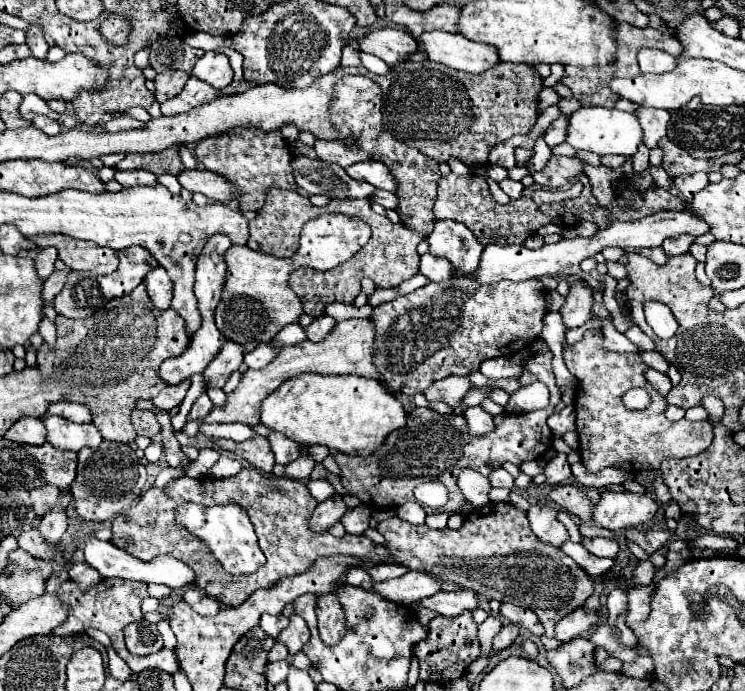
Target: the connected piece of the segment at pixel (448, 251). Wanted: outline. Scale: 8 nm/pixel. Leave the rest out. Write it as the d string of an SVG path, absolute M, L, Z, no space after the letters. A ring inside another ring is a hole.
M434 221L434 231L428 235L428 243L430 243L430 253L454 263L458 273L472 273L478 269L484 245L474 237L474 233L470 233L470 229L466 229L466 225L458 221Z

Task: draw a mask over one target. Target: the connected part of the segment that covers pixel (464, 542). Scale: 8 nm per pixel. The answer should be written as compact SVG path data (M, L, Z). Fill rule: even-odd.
M488 503L470 511L458 531L434 531L426 525L412 525L398 517L378 523L378 531L386 537L386 547L394 555L394 563L410 569L426 569L444 581L454 581L480 597L500 603L512 603L538 615L546 629L546 637L554 635L554 625L576 611L592 593L594 579L562 549L544 545L534 537L526 511L510 503Z

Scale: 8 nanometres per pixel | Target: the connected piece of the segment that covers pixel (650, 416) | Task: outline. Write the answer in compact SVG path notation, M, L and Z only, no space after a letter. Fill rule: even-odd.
M598 329L586 331L584 339L564 347L564 363L568 367L568 371L580 381L578 391L576 391L576 401L574 401L574 409L576 409L576 431L580 437L580 457L582 463L586 465L588 471L596 473L604 467L622 467L626 471L630 469L660 469L660 463L664 459L670 457L692 457L696 453L702 453L710 441L712 441L712 425L710 421L688 421L688 419L680 419L680 421L668 421L666 419L666 397L662 397L644 377L644 369L646 365L642 363L640 355L636 353L610 353L602 349L602 333ZM630 387L644 387L650 397L652 397L652 405L644 411L630 411L622 405L622 395L630 389Z

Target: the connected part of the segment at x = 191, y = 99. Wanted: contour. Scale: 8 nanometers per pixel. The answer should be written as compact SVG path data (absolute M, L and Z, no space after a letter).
M190 77L182 89L182 93L178 93L174 99L168 99L162 103L162 115L176 115L176 113L186 113L194 107L200 107L204 103L214 101L216 97L220 97L222 91L214 89L208 83L202 83L196 77Z

